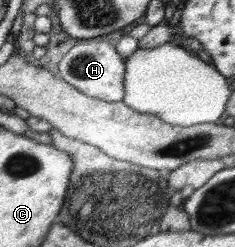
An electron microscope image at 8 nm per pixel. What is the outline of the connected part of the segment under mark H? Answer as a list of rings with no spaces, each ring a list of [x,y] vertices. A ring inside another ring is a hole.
[[[100,38],[76,40],[58,63],[57,76],[89,97],[113,103],[122,101],[125,95],[125,66],[125,58],[109,41],[101,41]]]

